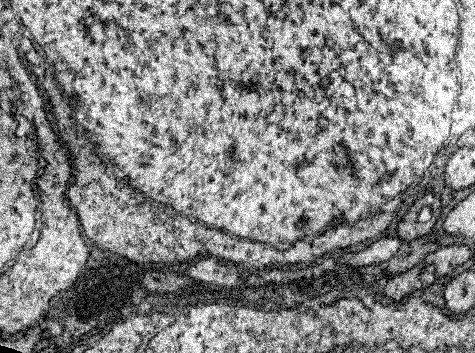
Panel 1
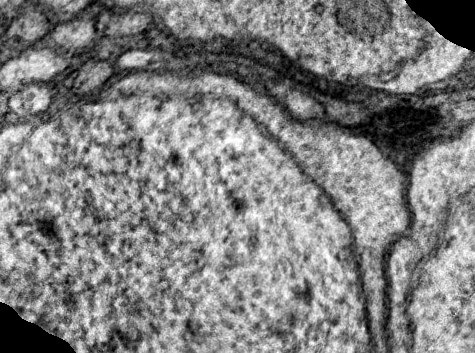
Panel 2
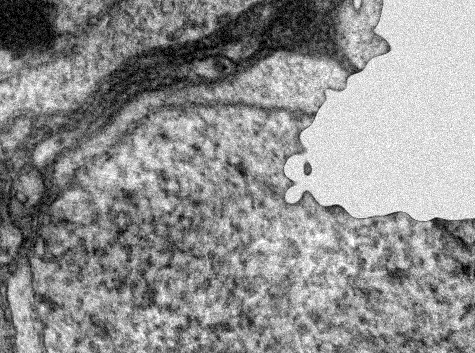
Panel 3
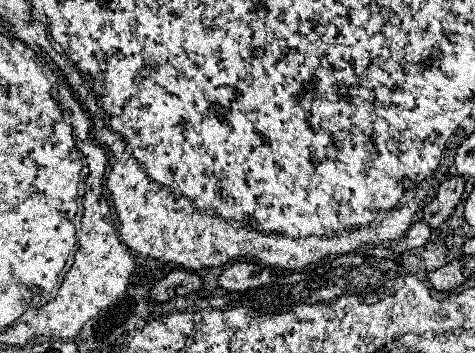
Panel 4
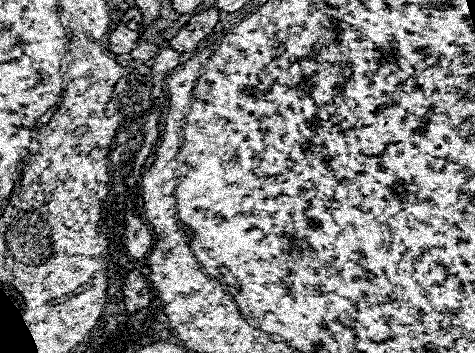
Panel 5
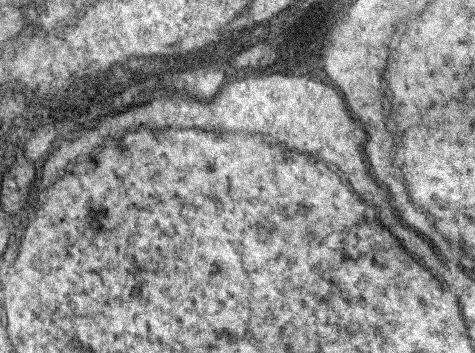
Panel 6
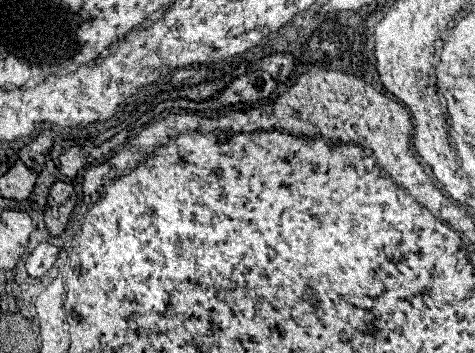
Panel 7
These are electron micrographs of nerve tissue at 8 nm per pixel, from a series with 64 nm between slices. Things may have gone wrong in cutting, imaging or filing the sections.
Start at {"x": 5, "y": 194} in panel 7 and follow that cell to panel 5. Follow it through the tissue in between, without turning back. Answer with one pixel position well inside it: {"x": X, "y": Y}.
{"x": 149, "y": 0}

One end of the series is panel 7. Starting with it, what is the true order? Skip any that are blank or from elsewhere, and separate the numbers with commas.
7, 3, 2, 1, 6, 5, 4

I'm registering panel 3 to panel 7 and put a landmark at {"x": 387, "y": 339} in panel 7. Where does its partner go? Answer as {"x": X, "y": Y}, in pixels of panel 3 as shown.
{"x": 362, "y": 318}

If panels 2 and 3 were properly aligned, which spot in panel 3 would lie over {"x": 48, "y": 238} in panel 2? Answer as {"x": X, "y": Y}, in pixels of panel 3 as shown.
{"x": 109, "y": 337}

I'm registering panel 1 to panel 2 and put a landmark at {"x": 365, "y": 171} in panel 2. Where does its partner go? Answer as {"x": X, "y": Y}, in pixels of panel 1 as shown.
{"x": 120, "y": 227}

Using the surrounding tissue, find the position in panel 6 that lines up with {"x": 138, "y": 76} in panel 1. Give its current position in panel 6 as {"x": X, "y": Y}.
{"x": 324, "y": 259}

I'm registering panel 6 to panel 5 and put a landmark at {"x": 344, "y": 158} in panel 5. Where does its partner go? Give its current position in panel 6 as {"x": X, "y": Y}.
{"x": 175, "y": 292}

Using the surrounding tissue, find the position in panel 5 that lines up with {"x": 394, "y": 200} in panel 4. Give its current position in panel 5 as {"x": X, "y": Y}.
{"x": 201, "y": 78}

